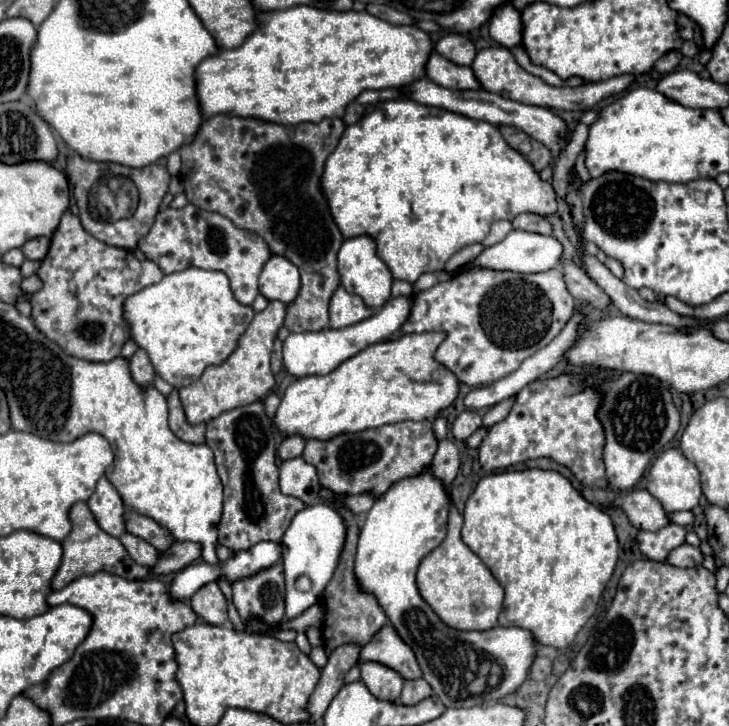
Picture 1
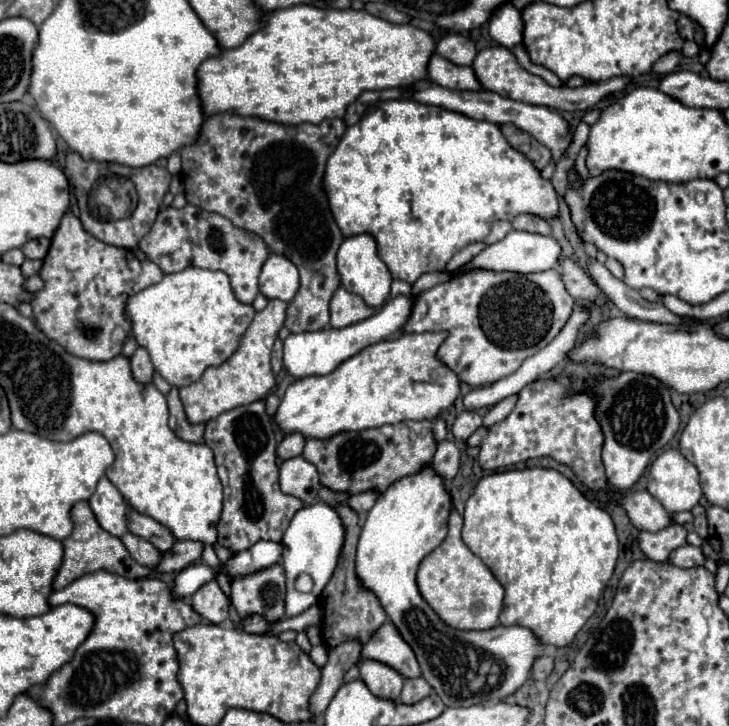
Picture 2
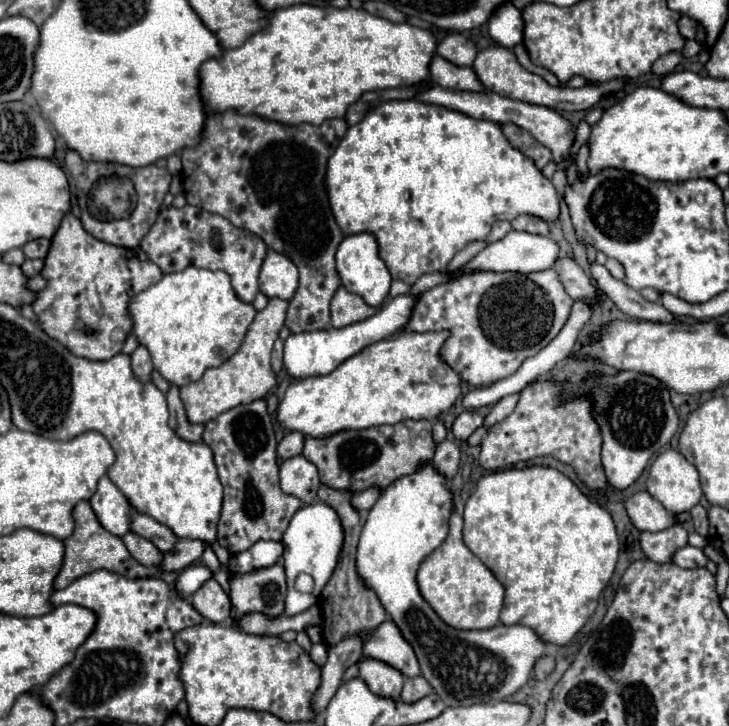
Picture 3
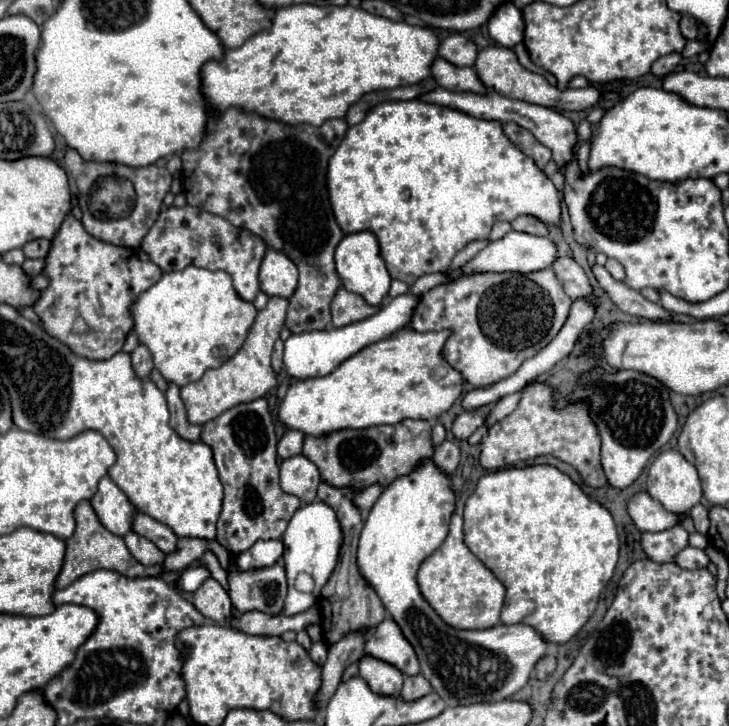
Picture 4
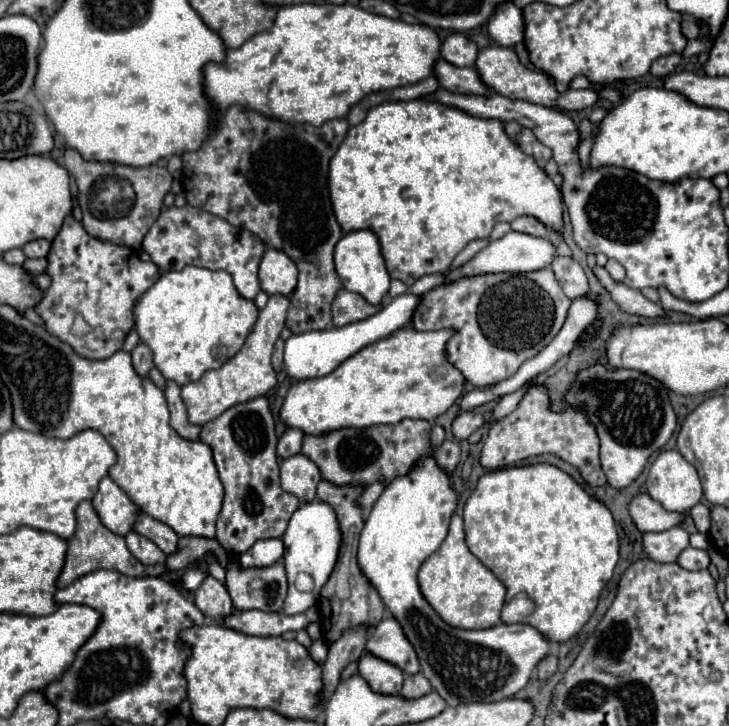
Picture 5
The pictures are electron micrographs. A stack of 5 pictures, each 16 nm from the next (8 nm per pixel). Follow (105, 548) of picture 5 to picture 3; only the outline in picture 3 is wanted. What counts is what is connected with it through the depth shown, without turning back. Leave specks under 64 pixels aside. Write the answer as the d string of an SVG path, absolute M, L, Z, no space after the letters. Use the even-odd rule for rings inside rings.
M78 502L72 510L72 518L74 518L74 532L72 532L72 536L68 536L64 540L64 562L54 580L54 590L62 590L68 584L72 584L72 580L76 580L84 574L102 570L102 568L108 572L126 576L126 578L150 578L150 576L158 574L156 566L142 566L136 560L132 560L130 552L124 548L124 542L100 526L100 522L96 520L88 502Z

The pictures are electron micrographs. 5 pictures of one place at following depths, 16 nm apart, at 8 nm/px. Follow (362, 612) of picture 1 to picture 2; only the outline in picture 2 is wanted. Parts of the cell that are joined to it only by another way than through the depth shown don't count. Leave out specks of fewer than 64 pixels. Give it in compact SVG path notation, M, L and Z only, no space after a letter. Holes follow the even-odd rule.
M320 488L320 500L334 506L344 522L344 528L346 528L346 542L344 542L344 548L342 548L342 554L340 554L340 562L338 562L338 568L334 572L334 578L328 582L328 586L324 588L322 592L322 606L324 606L324 622L322 622L322 638L324 638L324 646L328 650L336 648L338 644L342 642L348 642L348 640L358 640L360 644L366 644L372 634L388 620L384 608L380 606L378 598L364 590L360 580L356 578L356 572L354 572L354 556L356 556L356 544L358 544L358 536L360 536L360 524L358 524L358 516L356 512L352 512L346 504L348 500L348 494L344 492L334 492L334 490L328 490L328 488ZM342 578L342 590L338 588L338 582Z

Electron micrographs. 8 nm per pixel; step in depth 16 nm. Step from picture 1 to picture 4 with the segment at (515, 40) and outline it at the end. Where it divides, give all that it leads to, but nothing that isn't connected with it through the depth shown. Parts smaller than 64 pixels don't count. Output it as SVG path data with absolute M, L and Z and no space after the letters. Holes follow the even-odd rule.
M512 2L500 4L500 8L496 8L496 12L488 22L488 32L492 40L498 42L500 46L506 46L506 48L516 46L524 38L522 12Z

